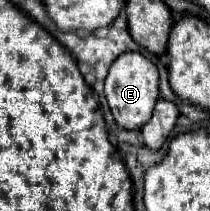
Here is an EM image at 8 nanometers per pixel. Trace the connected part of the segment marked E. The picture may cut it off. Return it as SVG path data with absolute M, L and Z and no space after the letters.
M125 52L123 56L119 56L113 62L113 66L105 78L105 96L107 96L109 108L113 112L113 118L121 128L141 130L149 122L155 102L159 100L157 66L139 52Z

